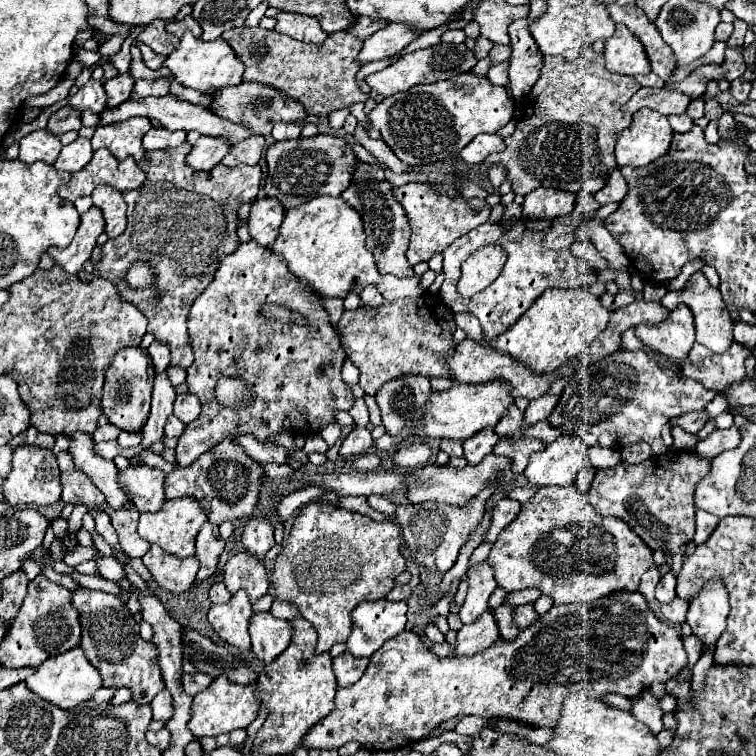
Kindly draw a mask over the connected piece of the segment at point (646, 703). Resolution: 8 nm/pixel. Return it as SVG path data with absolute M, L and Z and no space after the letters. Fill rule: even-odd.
M642 693L640 697L632 699L632 715L646 723L652 733L660 733L664 727L662 725L664 711L660 709L660 701L650 693Z

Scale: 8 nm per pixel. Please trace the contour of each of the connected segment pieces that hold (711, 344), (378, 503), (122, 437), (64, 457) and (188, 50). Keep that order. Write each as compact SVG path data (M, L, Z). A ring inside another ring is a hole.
M696 271L688 283L684 285L684 289L680 291L670 291L666 293L666 297L662 299L662 303L666 307L676 307L676 303L686 303L692 313L694 313L694 323L696 323L696 341L702 343L706 349L710 349L712 353L724 353L730 349L734 337L732 337L732 317L728 307L724 305L724 299L720 297L720 291L714 289L708 281L706 275L702 271Z
M370 495L367 497L367 503L374 510L385 514L386 516L393 517L396 505L388 499L380 495Z
M121 431L120 435L118 436L117 443L122 448L129 448L137 446L141 443L142 434L141 432L138 433L129 433L126 431Z
M68 451L58 453L58 467L60 467L60 479L62 479L62 501L64 503L84 503L86 507L96 507L96 489L92 481L88 481L88 475L80 469L76 469L74 459Z
M188 31L182 35L180 45L168 55L164 65L172 71L172 75L178 83L182 83L184 87L190 87L190 89L206 91L206 93L210 93L210 91L214 93L216 89L222 89L228 85L238 85L238 83L242 83L242 75L244 75L244 63L236 57L234 49L224 39L206 43L202 39L194 39L192 33L188 33Z

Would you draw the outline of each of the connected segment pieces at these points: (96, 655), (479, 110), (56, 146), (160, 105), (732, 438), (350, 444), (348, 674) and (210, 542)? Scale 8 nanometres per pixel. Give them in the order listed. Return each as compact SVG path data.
M76 589L72 603L80 611L80 647L84 649L88 661L100 671L104 687L128 687L132 691L132 701L140 705L148 705L160 691L166 689L158 665L156 645L140 637L136 619L116 595L104 591Z
M468 71L454 79L416 85L408 91L386 97L368 117L372 127L382 133L382 139L400 161L422 165L460 153L480 133L496 133L514 117L514 101L506 87L496 87L488 77Z
M46 129L34 131L26 137L20 139L20 155L18 159L24 163L36 163L36 161L44 161L44 163L54 163L58 153L60 153L62 145L60 139L56 135L52 135Z
M172 95L148 97L148 99L144 99L144 101L136 101L136 99L130 97L128 101L124 101L122 105L118 105L116 109L106 107L106 109L100 113L98 127L100 127L100 125L108 125L108 123L126 121L126 119L132 119L132 117L156 119L156 121L160 121L166 129L172 129L172 131L174 131L174 129L184 129L184 131L196 129L196 131L200 131L202 135L222 137L224 141L228 141L228 143L232 143L232 145L236 145L236 143L240 143L242 139L246 139L246 137L252 135L250 129L246 129L246 127L242 127L242 125L236 125L236 123L232 123L232 121L228 121L228 119L222 119L222 117L214 115L212 111L206 111L206 109L202 109L202 107L198 107L198 105L192 105L192 103L188 103L188 101L180 101L180 99L172 97Z
M730 427L730 429L716 429L712 431L704 441L700 441L696 445L696 453L700 457L716 457L718 453L726 451L726 449L734 449L740 443L740 431L738 427Z
M354 427L352 433L344 439L344 443L340 447L340 455L342 457L354 457L358 453L368 451L370 445L372 445L370 429L366 429L366 427Z
M348 651L334 657L332 661L334 661L334 673L338 679L338 687L348 687L348 685L356 683L368 667L368 659L352 657Z
M204 523L196 537L196 557L200 561L200 571L196 575L198 581L208 579L218 565L218 557L224 551L224 539L218 533L218 525Z

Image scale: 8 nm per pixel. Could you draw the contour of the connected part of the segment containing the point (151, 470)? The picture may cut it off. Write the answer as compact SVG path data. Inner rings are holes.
M148 465L128 467L120 471L120 487L128 493L138 511L160 511L164 497L164 471Z

